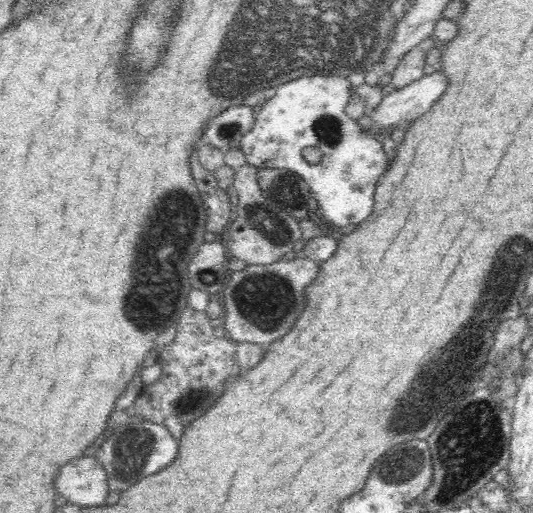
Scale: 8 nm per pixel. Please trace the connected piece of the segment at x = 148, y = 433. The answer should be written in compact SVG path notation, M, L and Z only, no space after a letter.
M134 417L130 422L117 425L114 431L96 449L94 458L108 474L108 490L121 492L133 486L139 479L145 478L171 464L179 452L178 440L175 440L166 427L141 421Z

